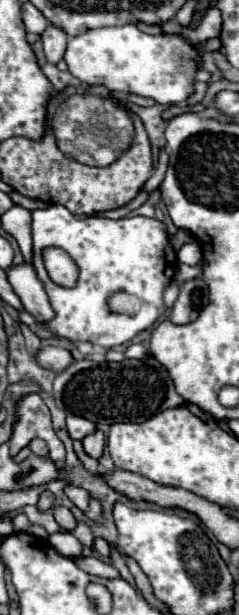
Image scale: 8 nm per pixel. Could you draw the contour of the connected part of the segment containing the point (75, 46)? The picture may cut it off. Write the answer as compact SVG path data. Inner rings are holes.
M137 25L101 27L69 39L65 57L71 75L85 85L105 85L109 91L151 97L163 105L185 101L193 93L199 51L179 35L147 35Z

